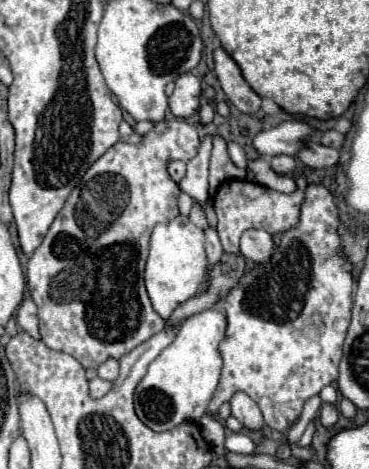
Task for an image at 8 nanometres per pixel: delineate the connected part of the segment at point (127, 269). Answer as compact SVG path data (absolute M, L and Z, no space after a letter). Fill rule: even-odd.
M173 118L173 120L163 120L163 122L157 122L153 126L151 132L147 132L143 136L143 140L139 144L125 144L125 142L117 142L115 146L111 146L97 162L93 162L89 166L89 170L83 174L81 182L73 188L73 192L69 194L65 206L61 208L61 212L57 214L57 218L53 220L49 232L45 234L41 246L33 252L33 256L29 258L27 262L27 286L29 286L29 292L31 292L31 298L33 302L37 304L37 310L39 310L39 332L41 332L41 340L53 348L53 350L59 350L59 352L65 352L69 356L73 356L83 368L97 368L99 364L103 364L107 358L121 358L123 354L131 352L135 346L139 346L141 342L149 340L153 334L161 332L165 328L165 320L153 310L151 306L151 300L147 296L147 290L145 290L145 282L143 282L143 270L145 270L145 260L147 260L147 252L149 252L149 236L151 236L151 230L155 224L167 224L171 222L175 216L179 216L179 210L177 210L177 196L179 196L179 186L177 182L169 176L167 172L167 164L171 160L181 160L181 162L187 162L191 160L199 150L199 134L195 130L195 126L187 124L185 120L179 120L179 118Z

